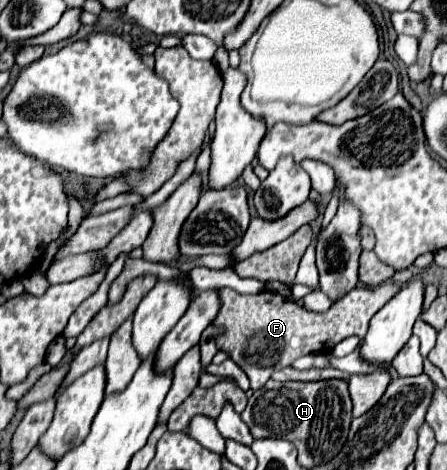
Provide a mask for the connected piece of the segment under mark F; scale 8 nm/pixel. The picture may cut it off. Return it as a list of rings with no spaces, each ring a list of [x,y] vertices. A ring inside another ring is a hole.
[[[392,281],[376,287],[356,287],[326,313],[312,313],[272,291],[240,295],[234,289],[224,287],[220,289],[220,311],[212,321],[212,325],[224,329],[224,333],[216,337],[216,345],[244,369],[252,389],[256,391],[264,387],[274,371],[292,365],[298,357],[310,353],[328,353],[350,335],[364,337],[372,315],[380,311],[398,291],[400,287]]]

